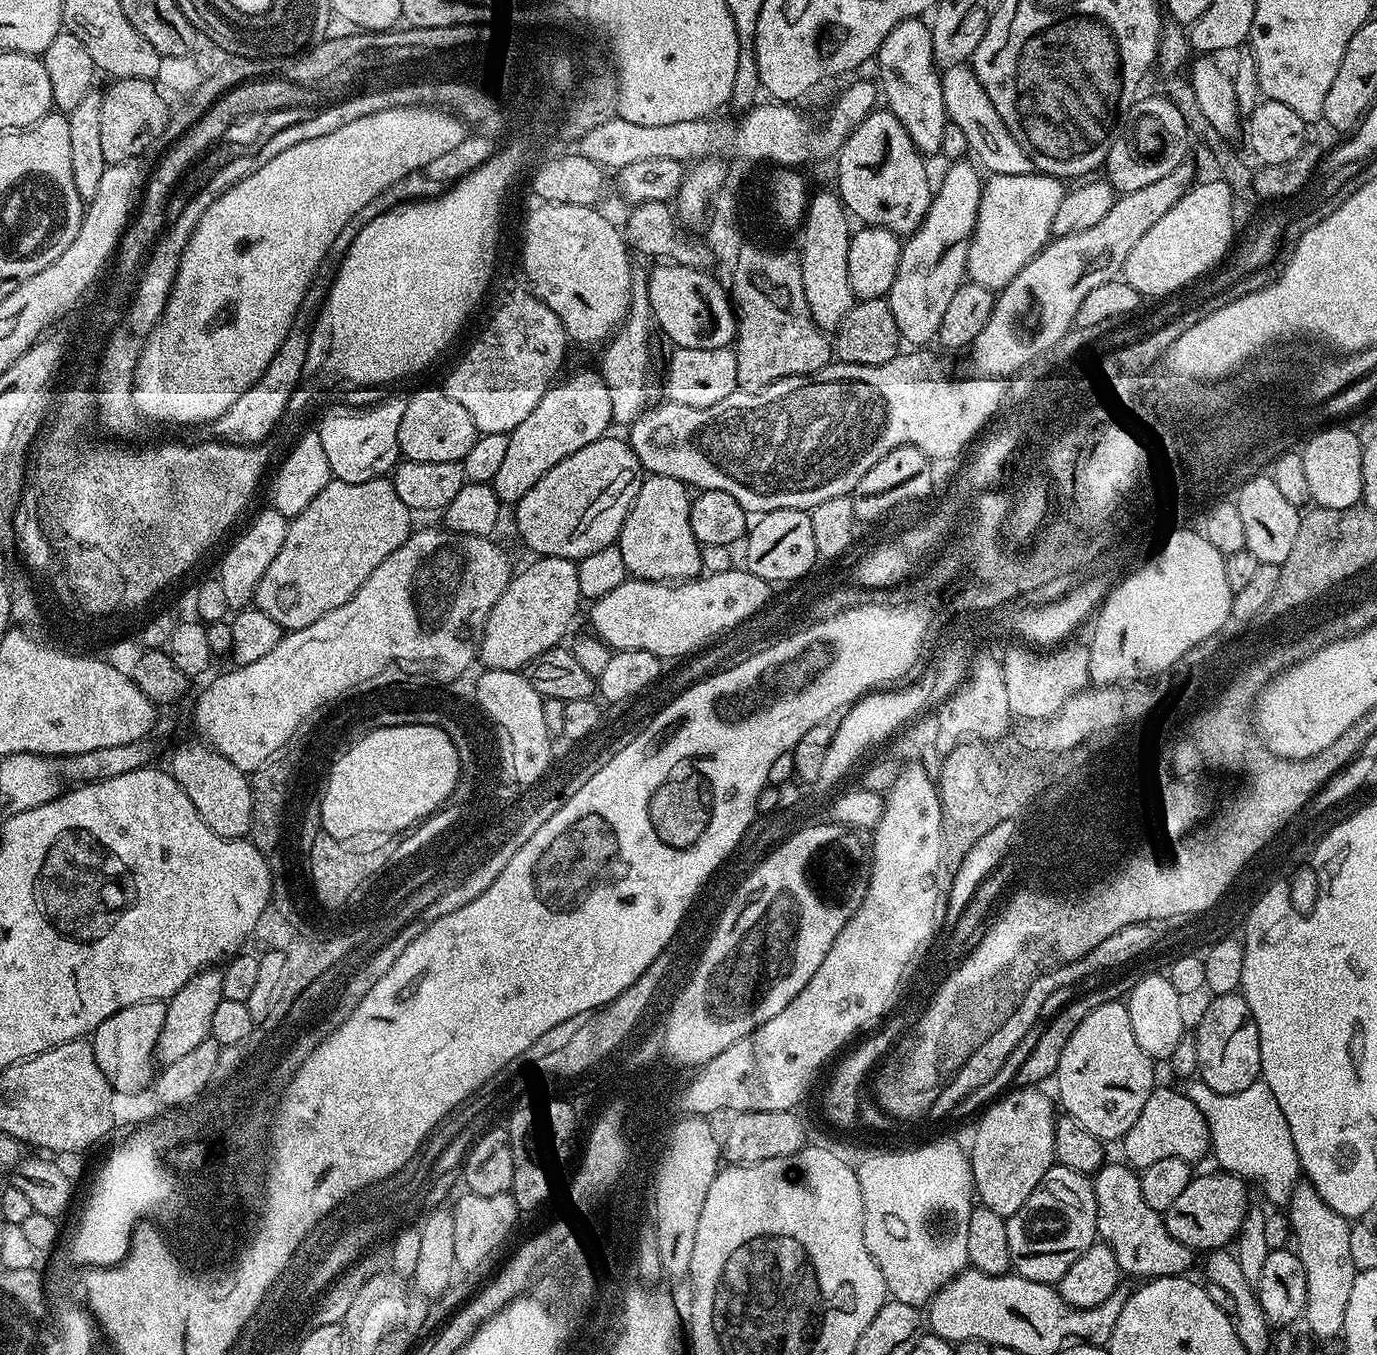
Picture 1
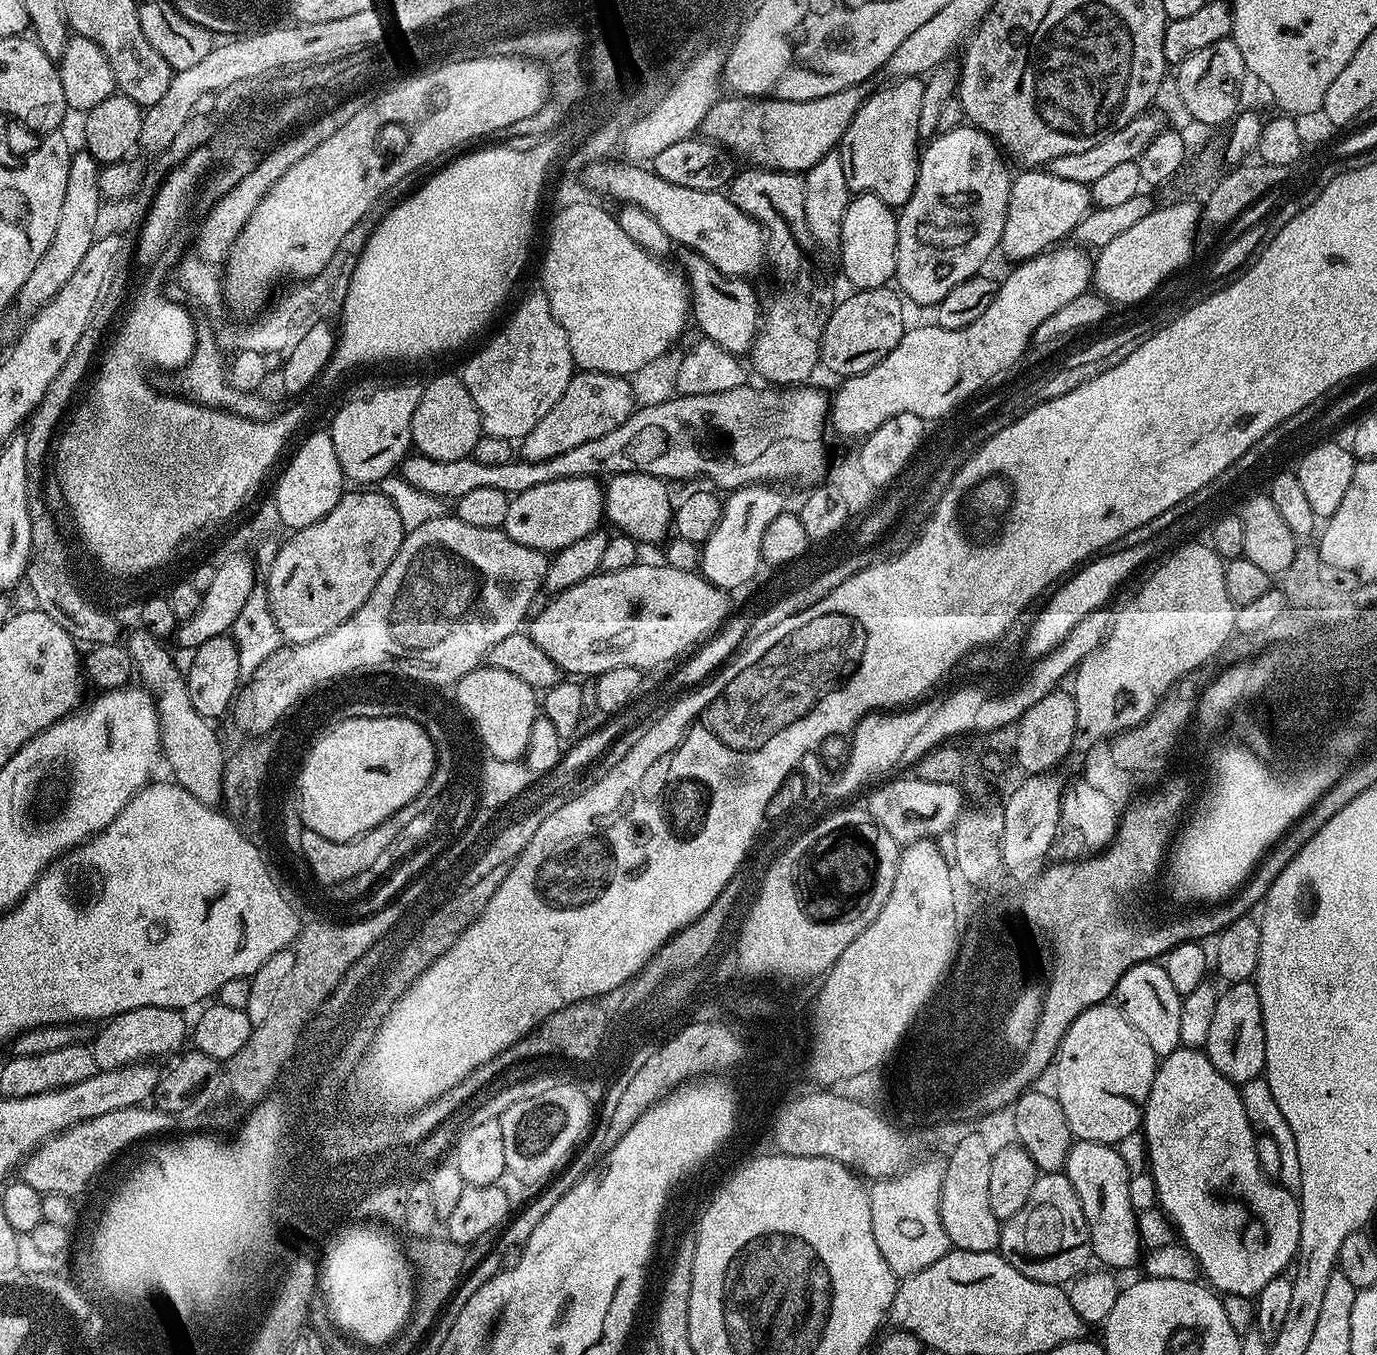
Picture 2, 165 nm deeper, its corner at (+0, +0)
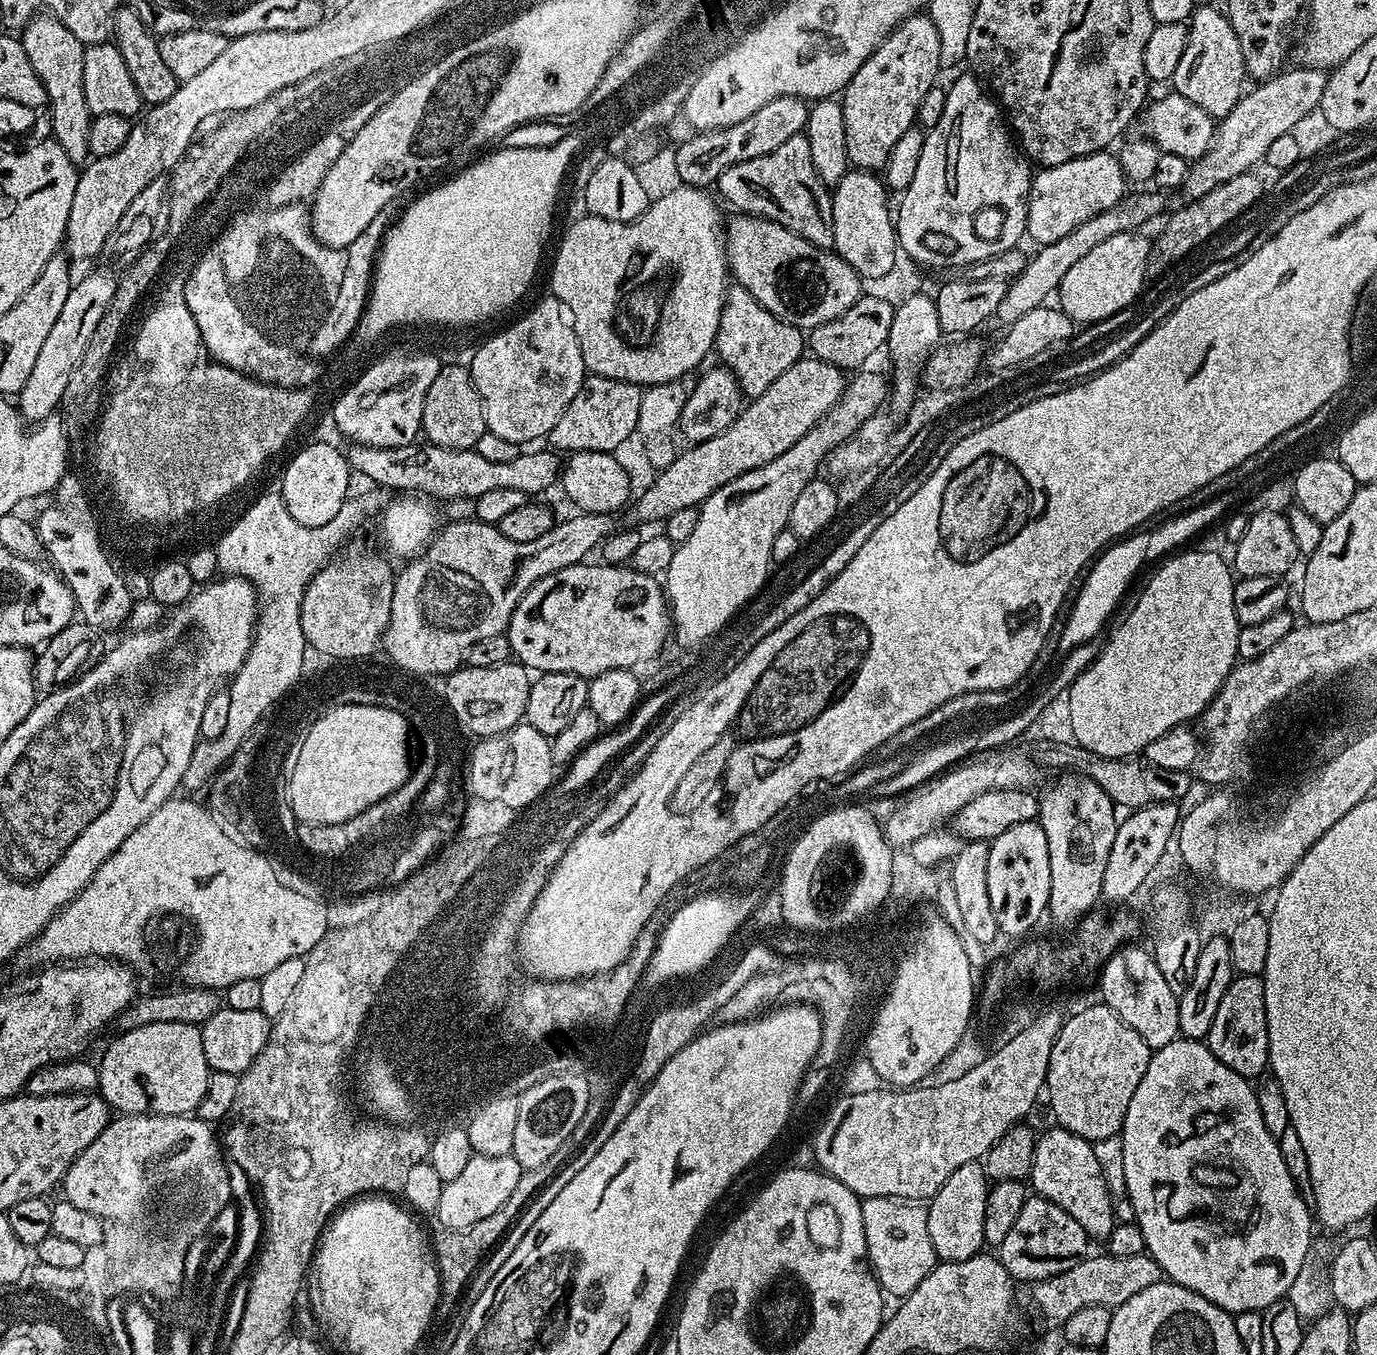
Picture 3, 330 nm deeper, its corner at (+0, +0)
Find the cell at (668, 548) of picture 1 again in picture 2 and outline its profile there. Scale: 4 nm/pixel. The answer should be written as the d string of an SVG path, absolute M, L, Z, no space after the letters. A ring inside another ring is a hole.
M617 472L611 477L609 484L603 485L604 489L604 516L613 524L613 529L619 530L623 535L632 536L641 545L656 544L667 532L674 520L674 499L668 493L669 485L661 477L651 476L645 472Z

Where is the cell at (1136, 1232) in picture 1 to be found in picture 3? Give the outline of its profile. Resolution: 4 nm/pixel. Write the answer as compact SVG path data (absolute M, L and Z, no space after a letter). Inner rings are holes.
M1052 1126L1049 1132L1041 1131L1032 1159L1030 1188L1043 1200L1054 1202L1054 1206L1062 1206L1062 1210L1066 1210L1066 1214L1070 1214L1070 1218L1074 1218L1074 1222L1078 1222L1078 1226L1082 1226L1084 1233L1093 1241L1104 1242L1118 1221L1114 1197L1102 1174L1102 1166L1098 1166L1092 1146L1093 1141L1084 1140L1059 1126Z

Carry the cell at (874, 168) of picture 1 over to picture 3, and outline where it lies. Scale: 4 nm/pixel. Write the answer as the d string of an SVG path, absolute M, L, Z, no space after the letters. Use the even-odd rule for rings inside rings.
M927 14L903 20L858 66L858 74L850 78L842 93L846 154L853 169L866 172L883 169L898 138L917 123L916 112L922 98L937 83L936 75L941 72L938 30Z

